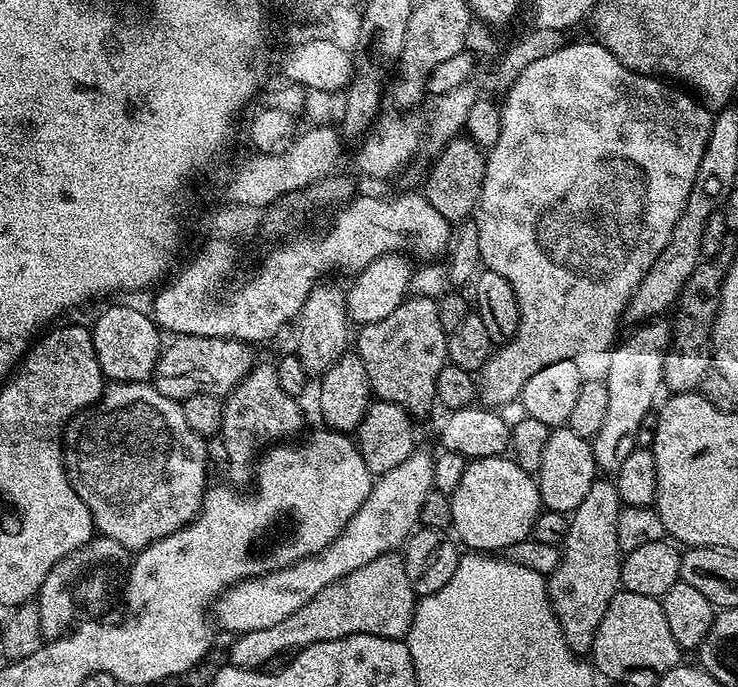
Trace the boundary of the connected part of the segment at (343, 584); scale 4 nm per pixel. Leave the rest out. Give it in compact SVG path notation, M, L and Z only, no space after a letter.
M399 551L387 552L374 558L374 562L366 562L366 566L361 566L359 570L346 574L340 580L330 582L330 586L326 586L326 590L318 590L318 594L314 594L314 598L310 602L306 602L306 606L302 606L302 610L294 610L294 614L290 614L290 618L282 618L282 622L277 622L274 626L266 626L263 630L239 633L233 639L236 641L232 644L231 667L260 670L271 665L268 663L275 656L282 655L283 652L291 653L293 650L308 648L318 642L330 642L354 634L374 634L391 640L407 637L414 618L417 599L416 592L410 586L410 578L406 578L403 555Z

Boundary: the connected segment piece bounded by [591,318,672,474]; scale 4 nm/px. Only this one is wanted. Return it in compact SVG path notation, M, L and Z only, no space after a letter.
M653 318L633 328L636 329L632 336L626 337L624 344L623 340L617 343L607 357L606 383L610 390L610 402L606 405L602 430L591 437L596 467L604 474L615 474L622 462L626 462L627 456L636 449L639 427L642 426L642 420L653 411L657 403L656 395L662 392L664 383L664 355L672 342L671 323L664 318Z

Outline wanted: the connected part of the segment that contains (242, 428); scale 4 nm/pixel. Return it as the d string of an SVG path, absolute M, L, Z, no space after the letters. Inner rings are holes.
M272 362L257 363L246 374L246 378L238 382L236 389L228 393L224 400L222 426L218 436L219 439L224 439L224 456L228 459L228 468L232 471L234 479L244 480L247 476L249 479L257 463L258 453L265 446L301 435L300 427L304 424L304 412L300 409L300 403L297 397L286 394L286 390L278 386L276 365Z

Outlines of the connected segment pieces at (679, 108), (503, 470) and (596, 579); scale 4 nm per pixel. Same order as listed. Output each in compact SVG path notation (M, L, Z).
M568 42L563 48L554 50L554 54L546 54L546 58L538 58L538 62L530 62L530 66L526 66L526 70L522 70L519 78L506 89L505 96L508 97L502 100L500 109L502 130L498 134L498 142L484 161L484 181L478 205L478 246L481 247L483 267L494 274L502 274L502 278L510 282L518 302L520 325L507 344L493 351L478 373L478 396L485 405L500 406L496 404L519 401L522 386L526 386L526 382L530 382L530 378L534 378L542 366L563 360L579 361L580 356L592 356L595 352L607 353L617 343L620 316L622 320L634 290L642 278L646 278L650 266L654 266L654 258L658 258L658 254L662 254L670 242L674 222L678 222L678 214L682 214L682 206L686 206L686 198L690 198L690 186L694 186L696 181L698 162L702 162L712 129L713 113L695 95L671 86L676 87L655 76L631 72L601 44Z
M507 455L491 456L469 460L466 474L462 474L462 482L458 482L458 490L452 492L452 526L455 539L465 549L475 550L481 554L496 554L514 546L514 542L529 539L537 516L542 511L540 503L540 485L534 479L533 473L522 470L516 461Z
M597 478L586 493L586 498L582 498L582 506L571 513L560 564L547 577L552 609L562 626L566 642L577 654L591 653L598 622L602 622L606 606L622 588L622 553L618 546L618 514L621 507L615 479Z

